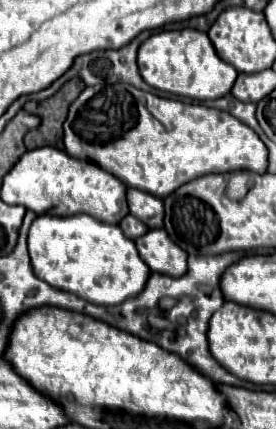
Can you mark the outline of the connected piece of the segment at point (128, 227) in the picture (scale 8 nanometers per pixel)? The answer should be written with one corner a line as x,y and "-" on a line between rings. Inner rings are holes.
127,215
127,217
119,223
119,227
123,229
123,233
125,233
129,239
137,239
137,237
141,237
141,235
145,235
145,233
149,231
149,227
147,227
143,221
139,221
137,217
133,217
133,215

